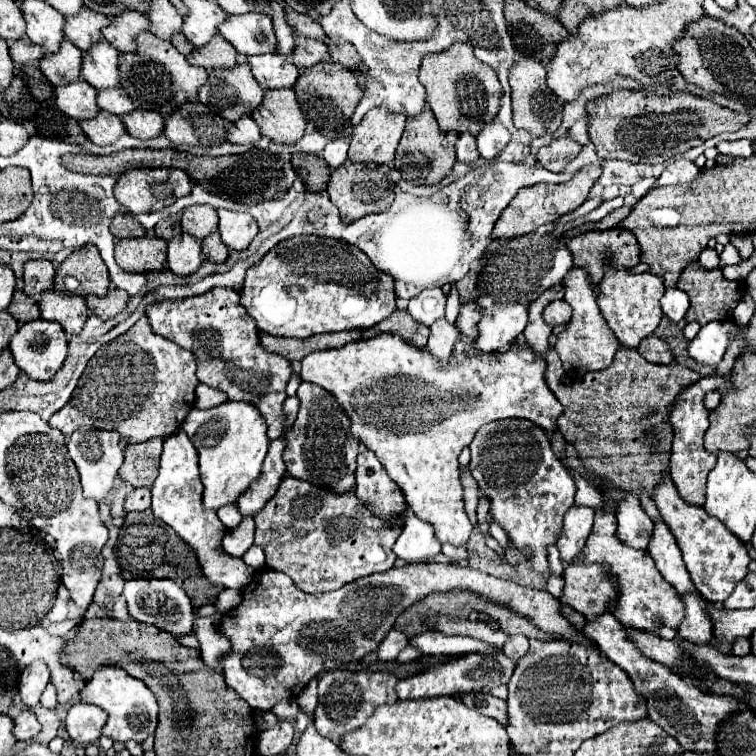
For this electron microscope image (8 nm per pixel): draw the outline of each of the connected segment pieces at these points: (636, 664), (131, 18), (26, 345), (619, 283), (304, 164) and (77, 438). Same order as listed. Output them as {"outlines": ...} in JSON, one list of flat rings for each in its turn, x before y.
{"outlines":[[[605,613,597,621,587,621,583,633,587,633,587,637,591,637,591,641,595,641,599,649,603,649,603,653,631,677,635,691,645,697,649,719,653,719,669,735,673,735,683,745,683,749,695,753,707,753,707,755,715,753,715,729,723,721,723,717,727,717,727,713,739,709,737,701,727,701,727,697,719,697,719,695,699,693,695,685,687,685,687,681,679,681,679,677,675,677,675,673,671,673,671,669,667,669,665,665,647,659,627,639,623,625,611,613]],[[123,13,123,17,115,17,113,23,103,29,103,37,121,53,137,51,137,35,149,31,149,19,143,13]],[[45,319,29,321,13,335,13,339,9,343,9,351,13,353,13,359,15,359,17,367,23,373,27,373,29,379,51,381,67,359,67,339,65,339,63,327,59,323,45,321]],[[605,269,605,277,599,283,601,295,597,299,599,309,607,321,607,325,613,329,615,337,623,347,637,347,641,339,651,335,651,331,659,325,659,319,663,317,663,311,659,309,659,299,665,291,663,281,653,273,641,273,633,275,629,271,615,271]],[[295,153,291,157,291,165,293,165,297,177,307,187,307,191,321,193,321,191,327,189,331,173,327,169,327,163,321,157,305,155,305,153]],[[77,429,71,437,67,437,67,449,81,475,83,497,103,503,115,485,119,467,123,465,123,449,119,447,119,435,101,429]]]}

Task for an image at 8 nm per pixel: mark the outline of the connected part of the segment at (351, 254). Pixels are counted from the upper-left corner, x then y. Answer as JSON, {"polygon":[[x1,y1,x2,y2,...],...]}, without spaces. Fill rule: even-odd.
{"polygon":[[291,237,275,245,275,249,271,249,257,267,247,269,241,289,241,305,255,319,261,331,281,337,311,337,327,331,365,329,397,311,393,277,379,273,353,245,325,237]]}

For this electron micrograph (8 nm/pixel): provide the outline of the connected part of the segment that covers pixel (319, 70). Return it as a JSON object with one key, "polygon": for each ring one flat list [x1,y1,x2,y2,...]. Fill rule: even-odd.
{"polygon":[[325,61,323,65,303,69,299,75,299,83,295,83,295,93,305,119,319,131,315,135,321,135,327,141,349,137,349,133,353,131,351,115,357,103,363,99,363,91,359,89,357,79,349,69,333,61]]}

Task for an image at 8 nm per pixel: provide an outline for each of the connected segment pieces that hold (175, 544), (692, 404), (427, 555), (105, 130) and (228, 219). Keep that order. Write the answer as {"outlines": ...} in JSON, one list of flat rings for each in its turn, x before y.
{"outlines":[[[151,509,127,513,125,523,121,527,119,539,115,543,115,557,121,569,123,579,135,579,135,577,159,577,159,579,173,579,177,585,185,589,189,599,195,607,203,607,217,601,217,595,223,587,219,585,207,585,207,579,199,573,199,563,195,561,195,555,191,553,189,545,183,543,173,529,163,525]],[[709,375,709,377,699,379,695,385,689,385,683,391,683,395,677,397,675,407,671,411,671,423,673,423,673,429,675,429,675,437,673,437,673,455,671,455,669,475,675,483,681,499,689,505,701,507,705,503,707,475,715,467,715,461,717,461,717,457,703,447,703,433,709,427,709,411,703,405,703,397,709,391,715,391,715,389,723,387,725,383,729,383,729,379,731,379,729,375]],[[407,511,407,521,403,525,403,531,393,545,393,553,397,559,405,563,425,563,437,557,441,549,441,543,435,541,435,533,431,525,425,521,419,521,411,511]],[[101,113,93,121,79,121,81,129,95,145,107,147,113,145,121,135,125,135,125,125,119,117,111,117,111,113]],[[219,209,217,215,219,215,221,241,233,251,245,251,251,245,253,237,259,233,257,221,247,213]]]}

